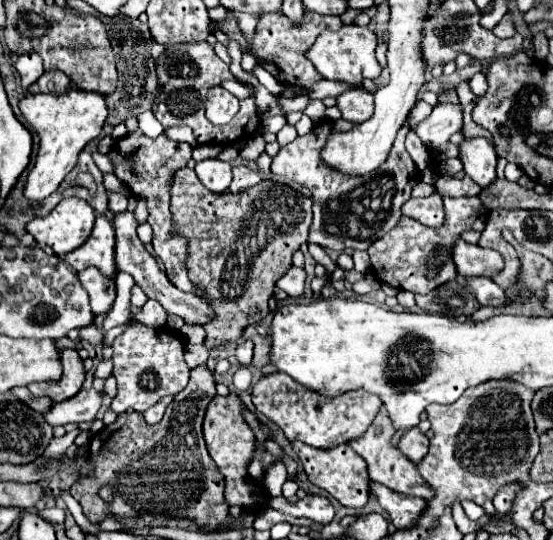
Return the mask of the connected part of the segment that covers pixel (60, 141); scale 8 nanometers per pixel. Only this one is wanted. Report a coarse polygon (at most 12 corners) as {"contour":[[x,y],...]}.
{"contour":[[29,94],[19,108],[39,134],[23,196],[41,202],[101,134],[101,94]]}

